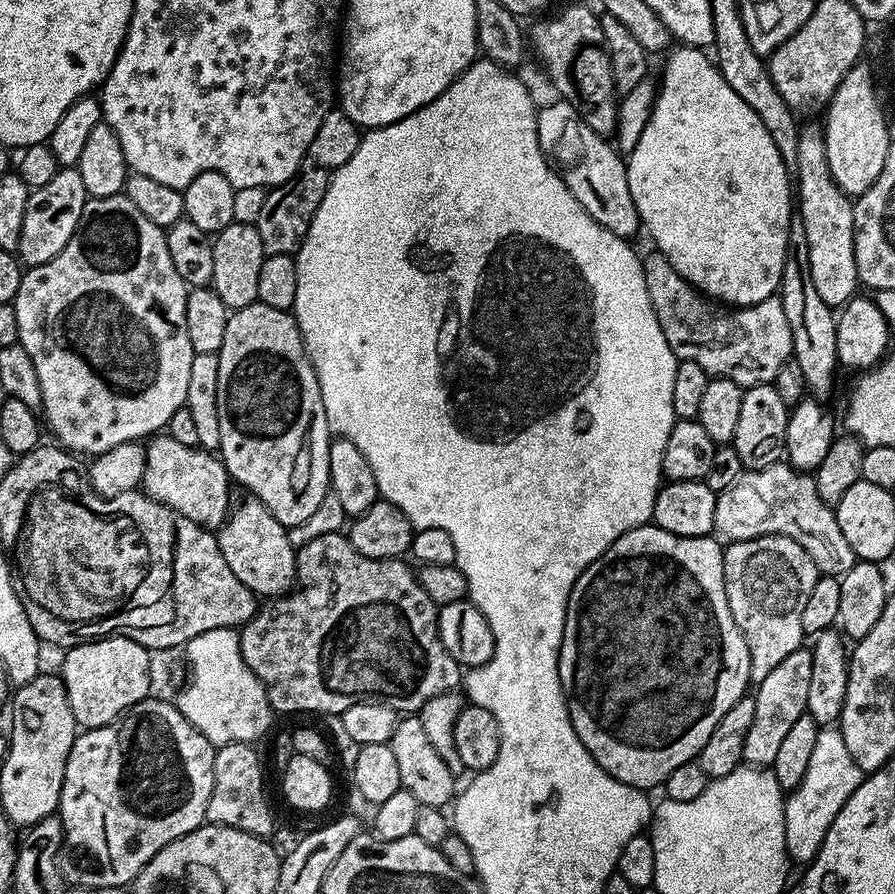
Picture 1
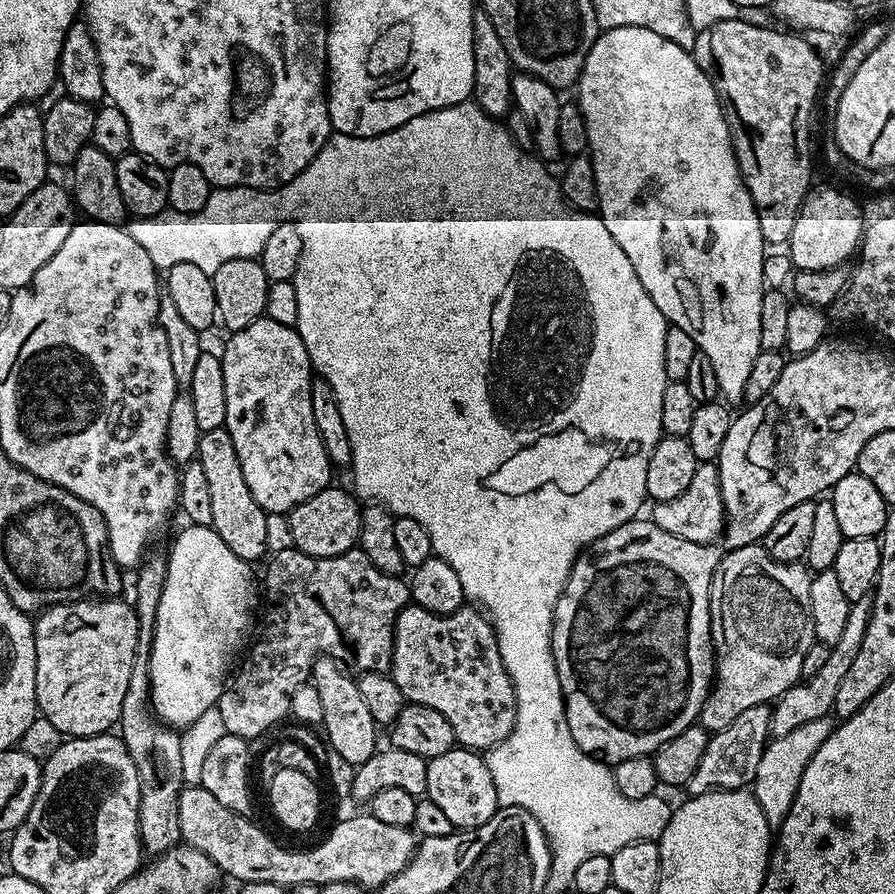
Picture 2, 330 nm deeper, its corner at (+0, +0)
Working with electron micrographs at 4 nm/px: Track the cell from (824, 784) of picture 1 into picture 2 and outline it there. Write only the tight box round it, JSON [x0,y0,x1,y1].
[750,716,834,830]

